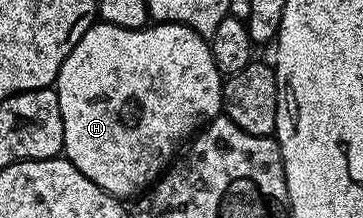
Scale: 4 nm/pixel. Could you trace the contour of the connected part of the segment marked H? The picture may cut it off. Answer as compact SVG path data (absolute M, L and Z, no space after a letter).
M96 21L90 26L88 33L84 33L84 37L80 37L80 41L76 41L76 49L72 49L72 53L68 53L68 57L58 74L56 90L60 101L60 117L64 117L65 158L69 159L72 165L76 165L76 169L80 169L80 173L84 173L84 177L88 177L109 195L122 201L126 201L129 195L135 194L134 196L137 196L139 193L145 192L169 168L172 160L179 154L180 148L191 136L201 131L217 115L223 114L223 82L224 77L216 69L216 61L210 52L209 42L184 25L179 23L154 23L140 29L124 29L120 25Z

